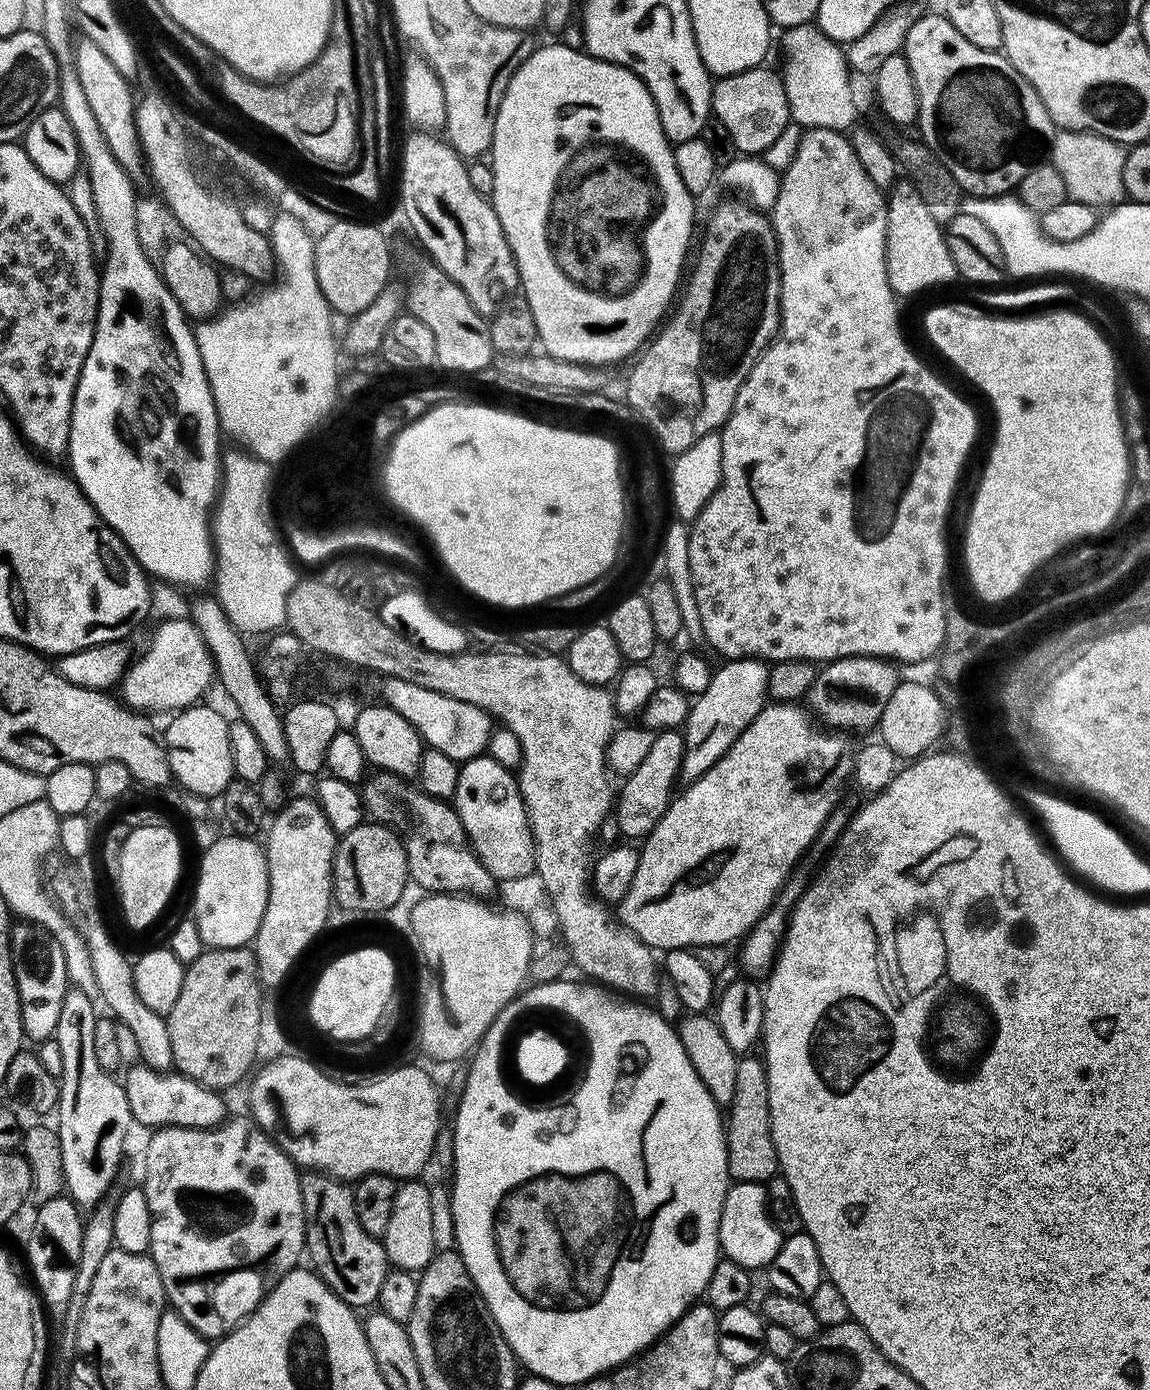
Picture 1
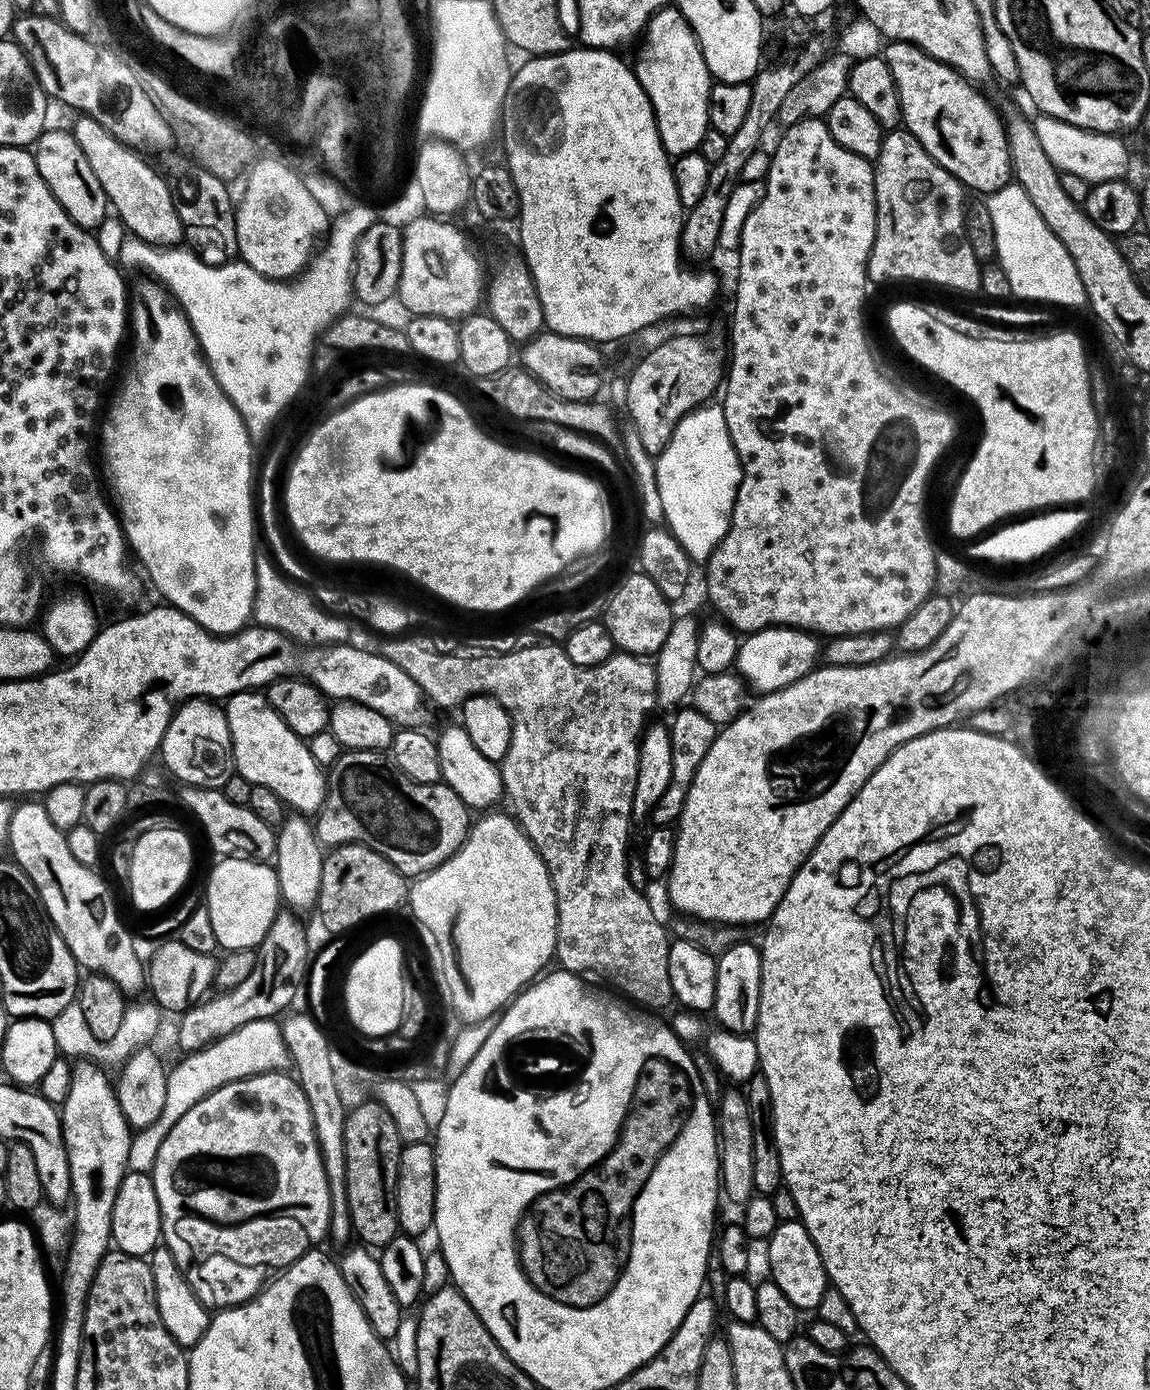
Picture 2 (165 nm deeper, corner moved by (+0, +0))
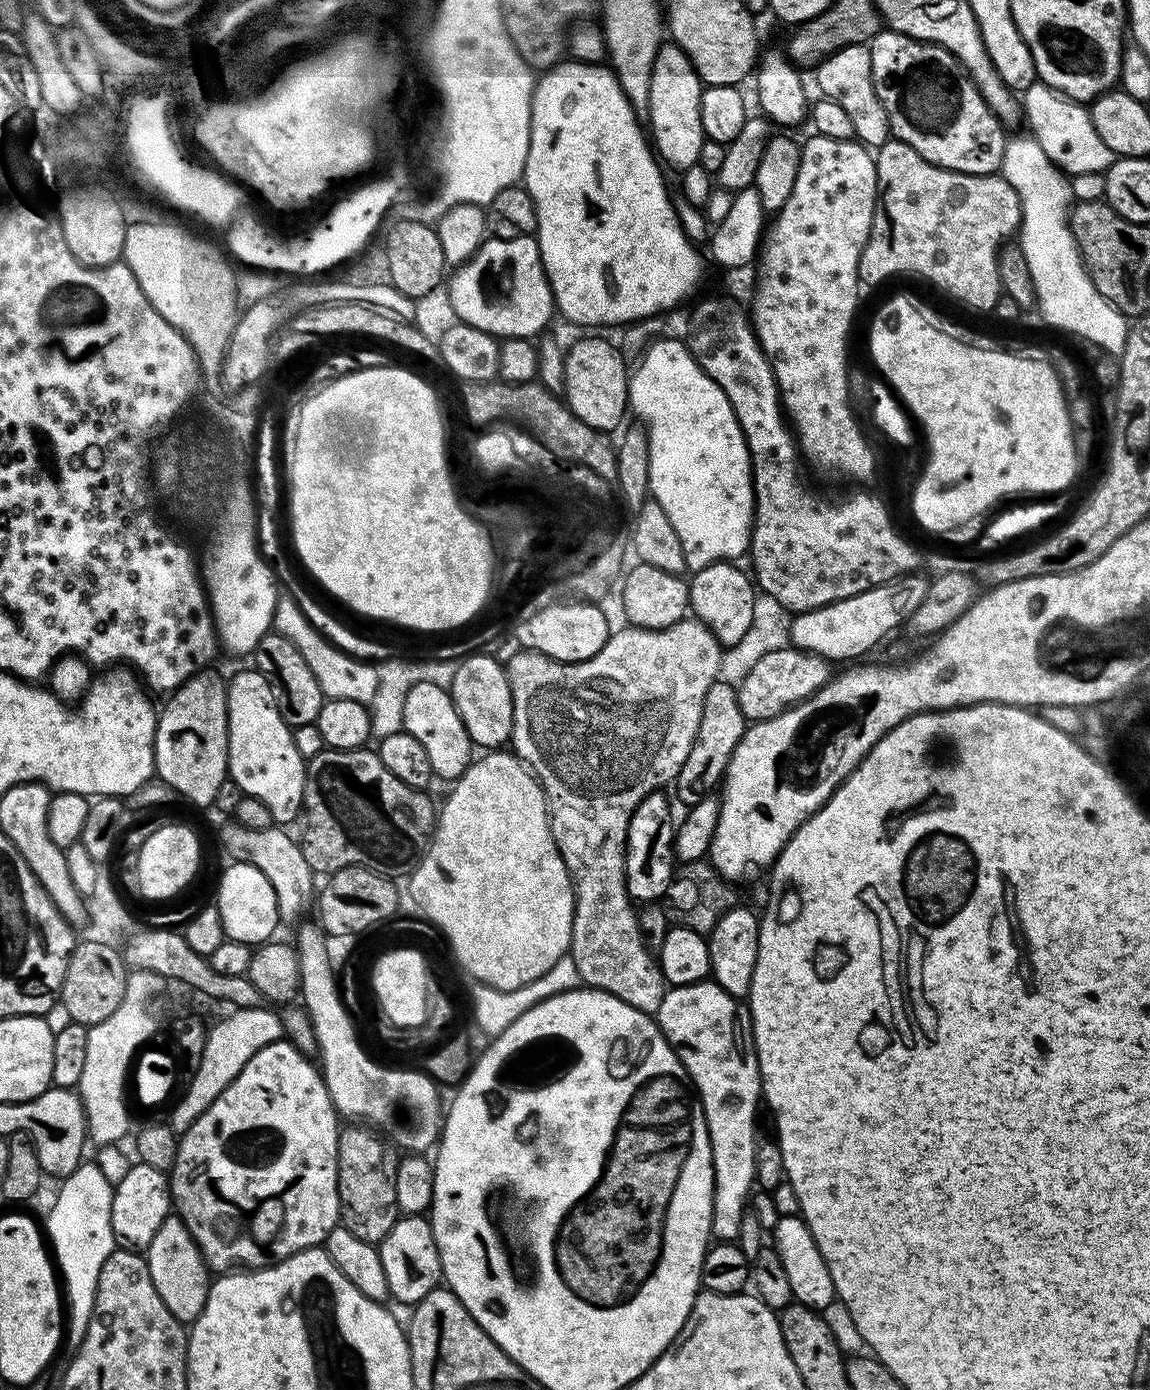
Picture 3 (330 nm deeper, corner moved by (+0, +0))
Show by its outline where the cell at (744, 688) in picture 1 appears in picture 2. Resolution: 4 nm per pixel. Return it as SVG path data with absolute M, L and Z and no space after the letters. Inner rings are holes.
M769 626L757 632L747 633L740 640L740 649L736 655L735 671L740 680L756 694L776 692L788 684L798 682L817 665L822 648L815 635L799 630L785 630Z

